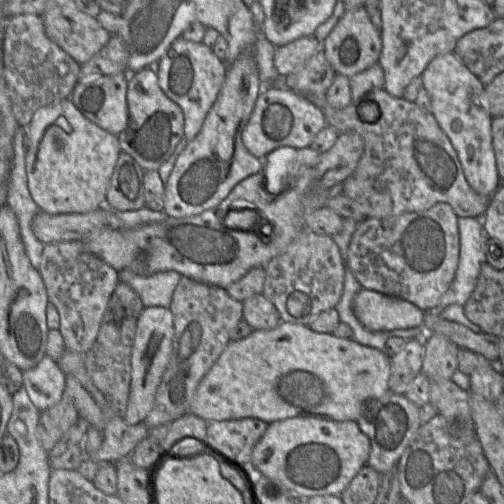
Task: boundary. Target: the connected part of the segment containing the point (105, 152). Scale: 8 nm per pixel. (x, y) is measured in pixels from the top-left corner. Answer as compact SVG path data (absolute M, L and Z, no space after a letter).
M70 98L39 108L28 125L28 132L31 146L25 154L27 183L39 210L65 214L101 208L121 153L117 135L85 118Z

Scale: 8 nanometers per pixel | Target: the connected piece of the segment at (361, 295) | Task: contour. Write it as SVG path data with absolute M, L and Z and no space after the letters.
M361 288L353 299L353 312L371 331L422 327L425 311L413 303Z

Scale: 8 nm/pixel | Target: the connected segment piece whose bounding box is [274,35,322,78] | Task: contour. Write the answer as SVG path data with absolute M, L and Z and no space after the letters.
M314 35L300 37L276 47L274 65L280 78L302 67L321 47L322 43Z

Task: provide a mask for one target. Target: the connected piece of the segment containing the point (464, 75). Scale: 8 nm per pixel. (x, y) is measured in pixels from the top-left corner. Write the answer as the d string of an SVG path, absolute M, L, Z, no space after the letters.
M454 53L434 57L421 79L431 99L432 114L456 150L468 184L476 193L492 197L500 187L501 178L492 144L492 117L485 102L485 85Z

